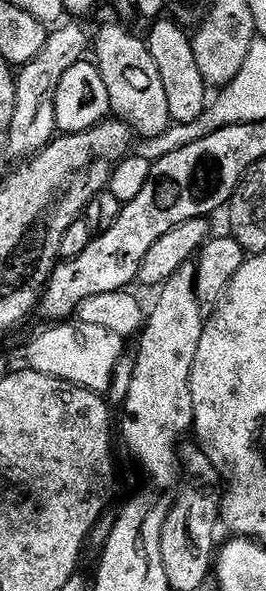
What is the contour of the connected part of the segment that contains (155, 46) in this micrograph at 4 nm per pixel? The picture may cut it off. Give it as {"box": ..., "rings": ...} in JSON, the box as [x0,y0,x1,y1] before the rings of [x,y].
{"box":[145,18,208,124],"rings":[[[159,18],[149,25],[150,36],[145,37],[146,48],[152,54],[152,62],[156,62],[156,70],[160,70],[160,79],[164,82],[164,90],[168,97],[168,114],[176,124],[196,122],[200,114],[208,107],[208,86],[200,74],[200,66],[196,66],[196,54],[191,33],[181,24],[170,18]]]}

